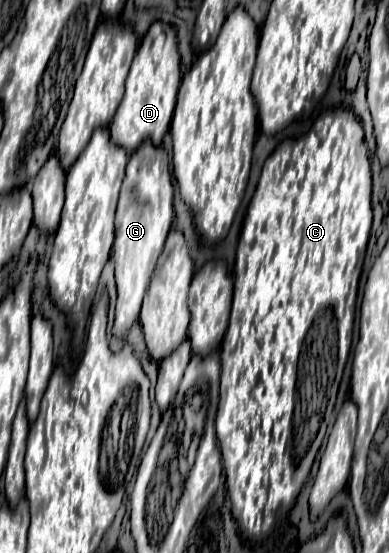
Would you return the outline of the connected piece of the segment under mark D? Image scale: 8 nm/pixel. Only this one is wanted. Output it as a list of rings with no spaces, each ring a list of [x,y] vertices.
[[[155,22],[149,28],[135,54],[125,86],[125,96],[109,126],[111,142],[115,146],[125,148],[129,154],[135,152],[145,140],[151,140],[155,146],[161,146],[163,136],[171,126],[171,118],[177,104],[177,92],[181,86],[181,62],[177,52],[177,32],[173,26],[165,22]]]

